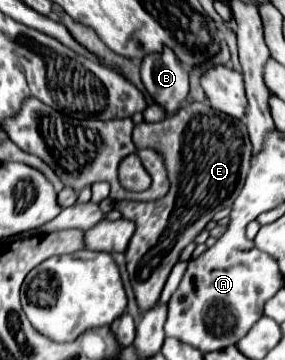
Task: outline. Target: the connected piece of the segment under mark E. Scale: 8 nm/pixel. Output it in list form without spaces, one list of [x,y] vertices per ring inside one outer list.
[[[189,103],[159,123],[143,121],[135,125],[133,143],[137,149],[151,147],[161,151],[171,179],[171,191],[159,201],[115,203],[115,209],[119,209],[125,219],[137,223],[125,257],[139,309],[147,311],[159,301],[163,285],[173,265],[179,261],[181,251],[195,241],[217,211],[233,205],[251,169],[253,153],[251,141],[247,141],[247,125],[205,103]]]

